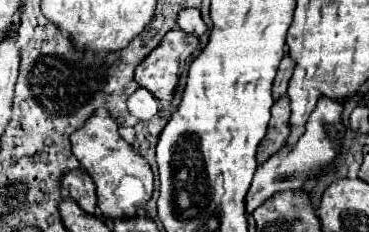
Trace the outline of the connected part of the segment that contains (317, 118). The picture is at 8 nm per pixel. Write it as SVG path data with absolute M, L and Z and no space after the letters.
M321 98L317 102L317 108L313 110L313 114L309 116L307 120L307 130L305 134L299 138L299 142L287 150L287 146L283 150L279 150L275 156L271 156L263 166L257 168L255 172L255 178L253 178L253 184L247 192L247 198L245 198L245 204L247 204L247 212L251 214L257 206L261 206L271 194L275 192L281 192L281 190L301 190L301 186L309 180L309 174L315 172L319 166L323 164L329 164L335 156L337 156L337 150L335 150L335 144L333 140L327 136L325 132L325 122L327 124L337 124L339 126L339 136L345 134L345 126L343 126L343 106L339 102L333 102L333 100L327 100L327 98Z

